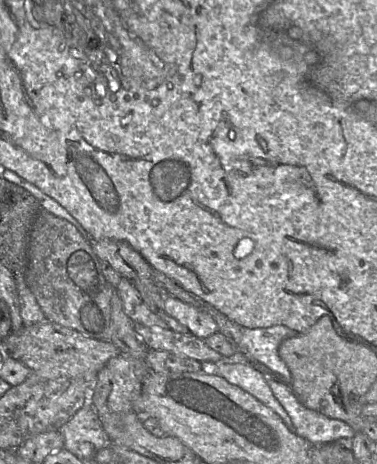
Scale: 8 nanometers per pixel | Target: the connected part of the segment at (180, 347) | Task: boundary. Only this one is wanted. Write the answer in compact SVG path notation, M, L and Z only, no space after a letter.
M138 323L134 324L134 330L148 349L166 350L209 365L224 359L220 353L207 346L203 339L191 332L182 334L170 328L148 327Z

